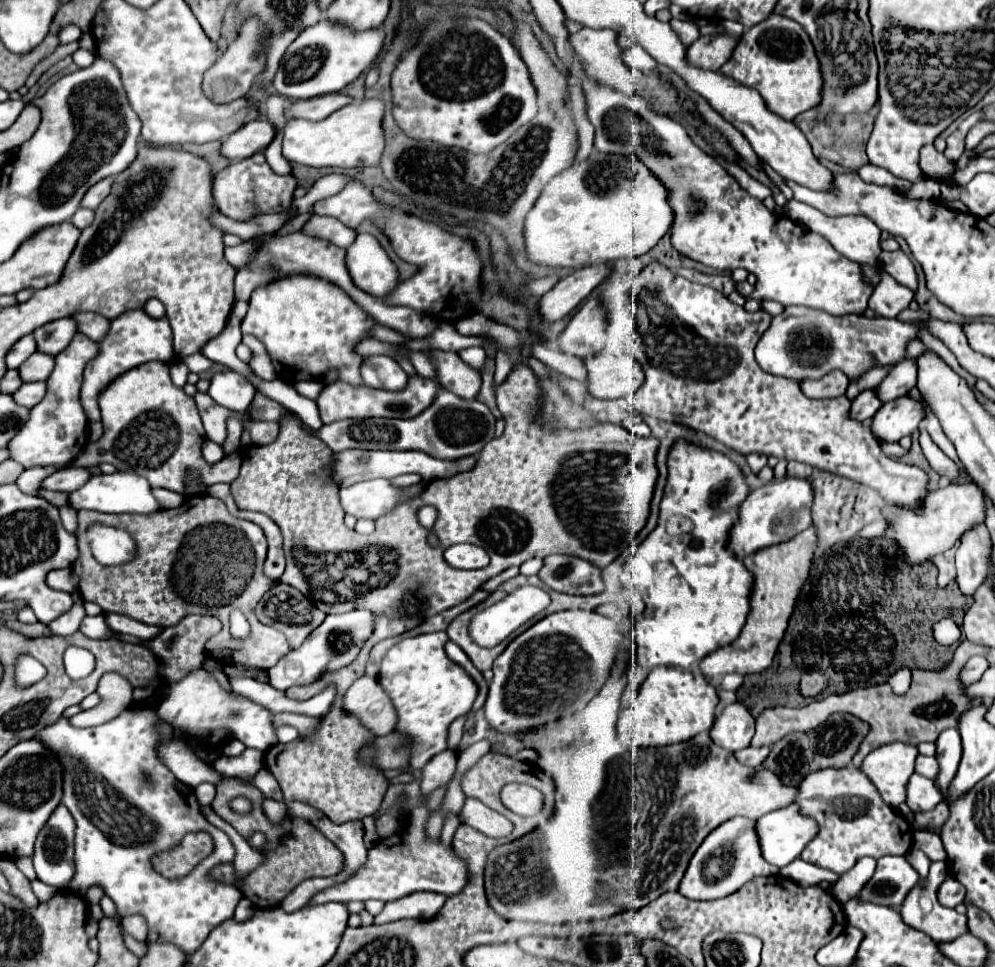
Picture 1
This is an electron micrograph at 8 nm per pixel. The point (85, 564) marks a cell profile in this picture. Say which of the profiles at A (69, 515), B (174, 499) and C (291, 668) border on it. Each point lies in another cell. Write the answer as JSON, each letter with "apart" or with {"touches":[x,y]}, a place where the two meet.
{"A":{"touches":[77,522]},"B":{"touches":[175,507]},"C":{"touches":[276,662]}}

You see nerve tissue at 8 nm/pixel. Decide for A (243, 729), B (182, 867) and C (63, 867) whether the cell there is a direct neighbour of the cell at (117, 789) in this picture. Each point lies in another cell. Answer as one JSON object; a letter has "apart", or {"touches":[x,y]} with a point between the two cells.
{"A":{"touches":[163,718]},"B":{"touches":[176,846]},"C":{"touches":[73,841]}}

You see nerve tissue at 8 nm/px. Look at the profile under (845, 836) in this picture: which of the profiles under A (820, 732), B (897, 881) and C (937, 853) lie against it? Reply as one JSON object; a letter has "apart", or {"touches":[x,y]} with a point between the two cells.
{"A":{"touches":[820,770]},"B":{"touches":[890,855]},"C":{"touches":[911,838]}}

